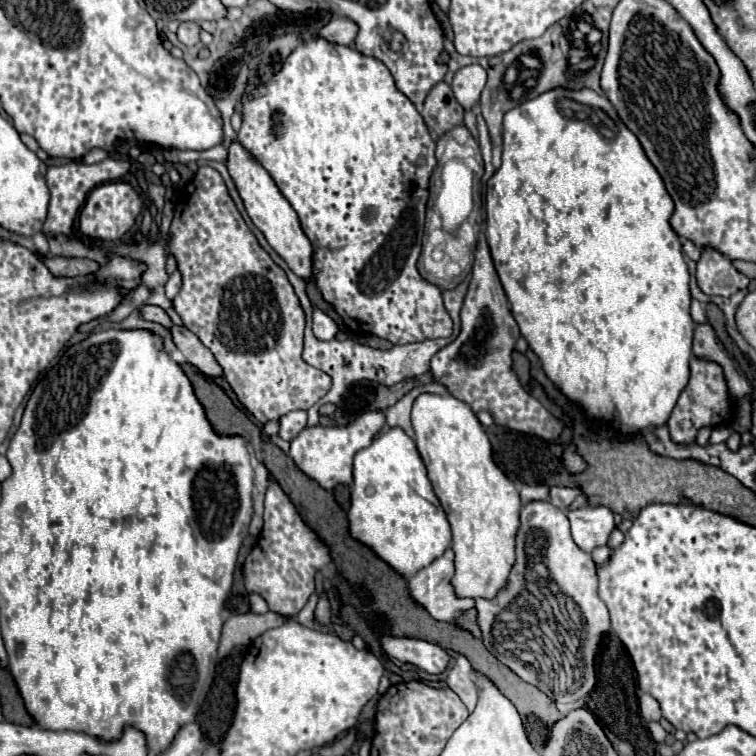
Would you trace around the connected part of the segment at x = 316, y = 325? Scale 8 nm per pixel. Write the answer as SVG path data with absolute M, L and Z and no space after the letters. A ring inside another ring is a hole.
M315 308L315 312L313 312L313 334L319 340L333 340L339 334L339 324L331 316L327 316L325 312Z

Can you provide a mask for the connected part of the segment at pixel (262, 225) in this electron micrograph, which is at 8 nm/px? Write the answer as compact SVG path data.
M233 142L229 146L229 160L227 160L227 168L235 180L235 186L243 198L245 210L249 214L249 218L253 220L253 224L265 234L267 242L275 248L275 252L287 262L287 266L305 282L313 282L313 244L309 242L309 238L305 236L305 232L301 230L297 212L291 208L291 204L283 198L283 194L279 192L279 188L275 186L273 178L267 174L267 170L257 164L251 154L239 144Z

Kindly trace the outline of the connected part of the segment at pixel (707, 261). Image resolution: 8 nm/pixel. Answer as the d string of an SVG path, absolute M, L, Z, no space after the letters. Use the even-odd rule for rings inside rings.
M701 248L697 284L709 296L729 297L749 286L749 278L733 268L731 260L715 248Z

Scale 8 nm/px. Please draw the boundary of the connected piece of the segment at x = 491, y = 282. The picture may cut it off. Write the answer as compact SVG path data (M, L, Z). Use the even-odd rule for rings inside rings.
M479 232L475 262L471 272L467 296L461 306L461 332L459 336L437 352L431 360L431 372L437 382L449 388L459 400L471 404L475 412L489 410L497 424L509 426L517 432L541 436L545 440L559 438L559 422L545 410L545 406L533 398L513 372L513 350L521 332L509 310L509 300L503 292L499 276L495 272L485 234Z

